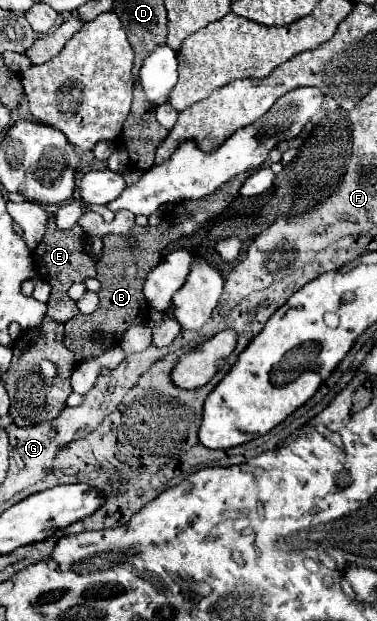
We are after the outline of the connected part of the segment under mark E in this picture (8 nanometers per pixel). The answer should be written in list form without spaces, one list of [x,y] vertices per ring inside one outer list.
[[[50,214],[46,234],[44,234],[42,242],[36,246],[36,250],[32,252],[36,272],[52,286],[52,294],[48,300],[48,318],[52,318],[56,322],[66,322],[80,312],[76,302],[68,296],[68,288],[74,282],[84,282],[86,278],[96,276],[96,260],[86,252],[86,240],[88,240],[88,236],[82,226],[76,224],[66,232],[58,230],[58,226],[54,226],[54,214]]]

